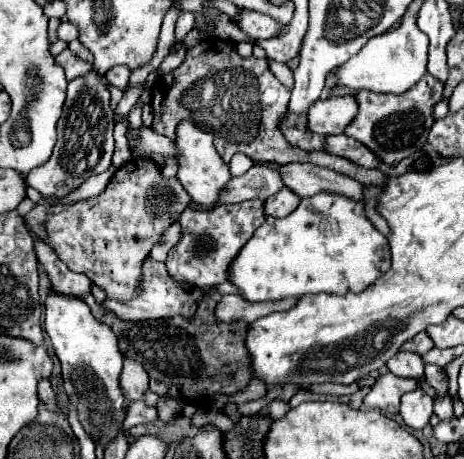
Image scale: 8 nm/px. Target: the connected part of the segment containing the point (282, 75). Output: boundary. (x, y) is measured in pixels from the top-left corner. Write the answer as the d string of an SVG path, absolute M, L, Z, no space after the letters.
M270 61L270 71L276 75L278 81L282 81L282 83L286 85L286 89L292 89L294 79L292 79L292 71L288 69L288 65L282 65L282 63L276 63L276 61Z

